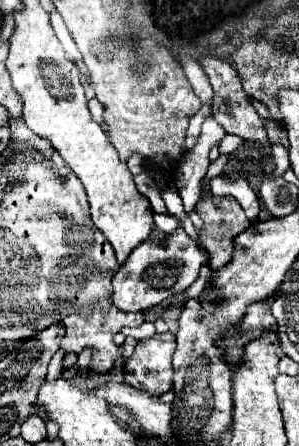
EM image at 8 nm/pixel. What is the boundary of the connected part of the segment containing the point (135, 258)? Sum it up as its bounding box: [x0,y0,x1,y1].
[111,226,209,312]

